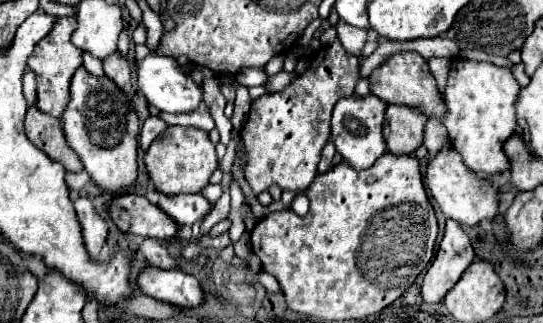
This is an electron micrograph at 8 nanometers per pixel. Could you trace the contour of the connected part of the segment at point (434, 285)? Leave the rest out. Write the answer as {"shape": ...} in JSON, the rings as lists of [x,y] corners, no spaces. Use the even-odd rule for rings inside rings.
{"shape":[[[446,220],[444,238],[422,282],[424,302],[428,304],[440,302],[446,296],[446,292],[458,282],[458,278],[472,260],[474,260],[474,250],[468,234],[462,230],[458,222]]]}

